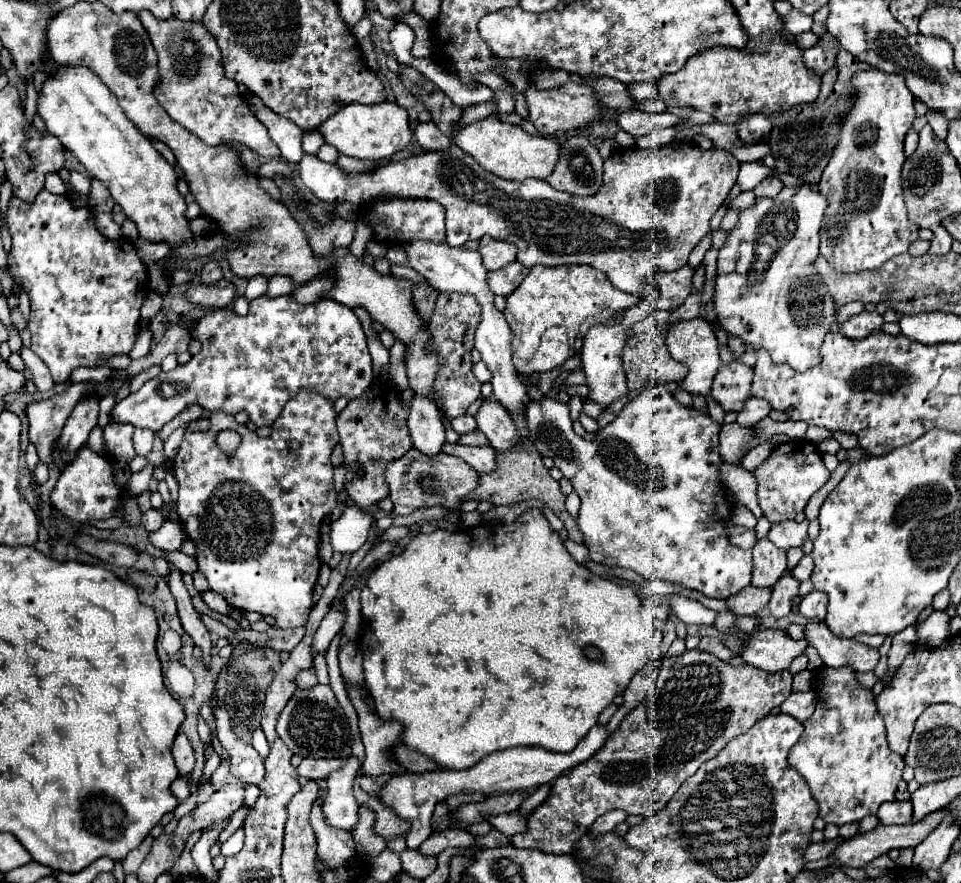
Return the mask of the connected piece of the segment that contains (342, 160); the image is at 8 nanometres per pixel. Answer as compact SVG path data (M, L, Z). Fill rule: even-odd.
M339 156L337 164L343 166L343 170L349 170L353 174L377 168L377 162L373 162L373 160L357 160L357 158L349 158L349 156Z

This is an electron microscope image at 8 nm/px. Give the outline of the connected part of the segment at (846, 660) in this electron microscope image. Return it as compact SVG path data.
M809 622L805 626L805 638L817 648L821 660L833 668L849 664L857 672L871 672L881 658L877 648L869 648L851 638L835 638L835 634L827 630L825 622Z

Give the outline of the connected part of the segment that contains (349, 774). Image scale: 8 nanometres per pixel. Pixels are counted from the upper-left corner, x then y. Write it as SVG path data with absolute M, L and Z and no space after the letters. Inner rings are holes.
M351 756L341 770L325 778L327 796L323 800L321 810L327 826L331 828L355 832L359 824L359 804L353 798L353 778L357 770L359 770L359 760Z

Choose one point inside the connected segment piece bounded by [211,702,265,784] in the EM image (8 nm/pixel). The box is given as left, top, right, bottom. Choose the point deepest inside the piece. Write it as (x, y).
(246, 765)

